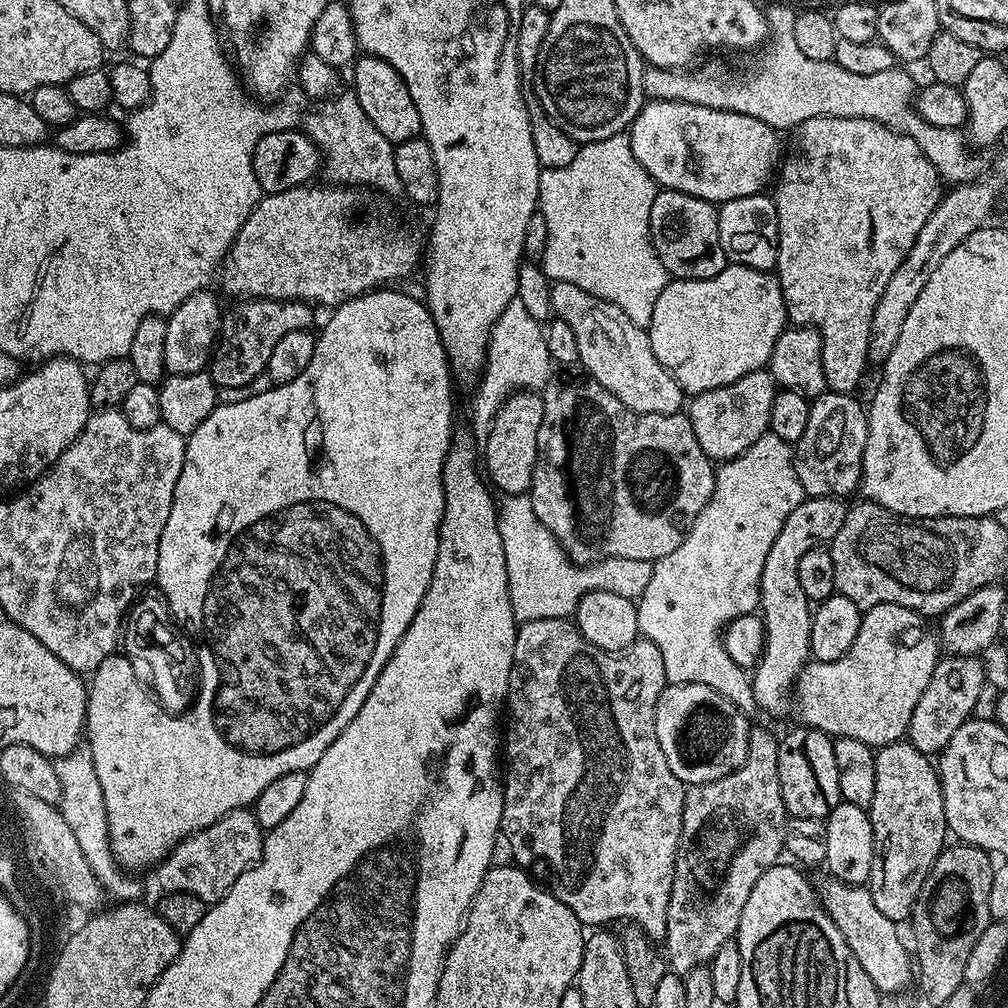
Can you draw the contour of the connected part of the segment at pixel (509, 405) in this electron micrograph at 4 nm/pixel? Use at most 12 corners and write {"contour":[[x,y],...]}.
{"contour":[[543,395],[506,397],[482,440],[497,493],[531,489]]}

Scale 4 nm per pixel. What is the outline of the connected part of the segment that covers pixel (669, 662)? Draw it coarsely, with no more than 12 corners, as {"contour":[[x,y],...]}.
{"contour":[[793,449],[716,468],[678,550],[653,563],[639,635],[667,683],[745,714],[722,637],[759,609],[766,554],[806,498]]}

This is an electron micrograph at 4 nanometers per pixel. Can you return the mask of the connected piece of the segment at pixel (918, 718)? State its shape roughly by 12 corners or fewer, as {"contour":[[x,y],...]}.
{"contour":[[945,655],[910,718],[907,739],[943,752],[973,719],[980,658]]}

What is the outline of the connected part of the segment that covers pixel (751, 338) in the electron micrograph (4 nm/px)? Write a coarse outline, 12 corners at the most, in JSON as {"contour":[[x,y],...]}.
{"contour":[[775,271],[669,279],[646,331],[685,394],[761,371]]}

